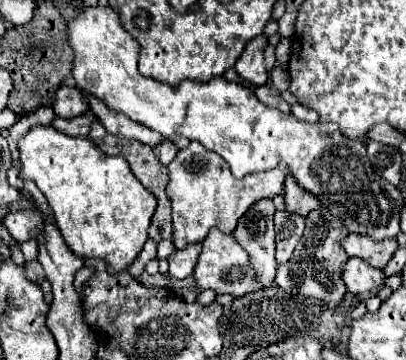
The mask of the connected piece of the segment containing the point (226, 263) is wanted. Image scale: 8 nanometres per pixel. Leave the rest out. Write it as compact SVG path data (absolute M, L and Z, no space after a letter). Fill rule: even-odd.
M212 229L208 237L202 241L202 253L198 257L198 265L194 267L194 279L200 289L214 289L216 293L226 293L234 297L242 297L252 293L258 287L258 277L250 267L250 259L246 251L234 241L232 235L224 235L218 229Z

